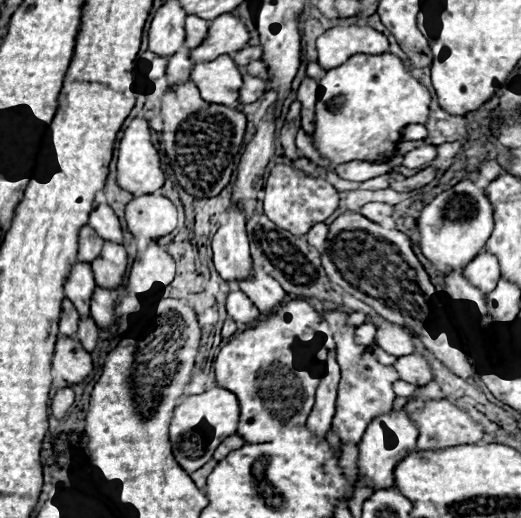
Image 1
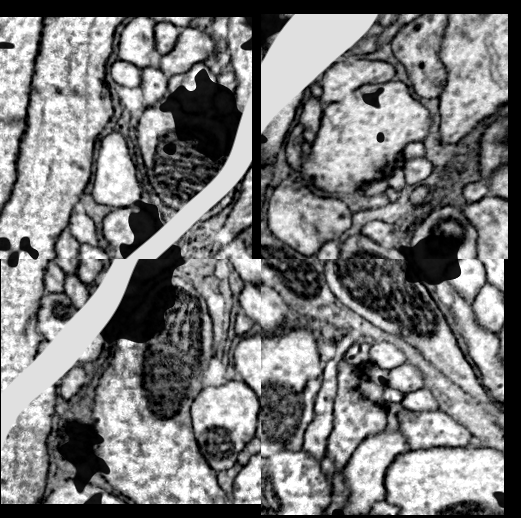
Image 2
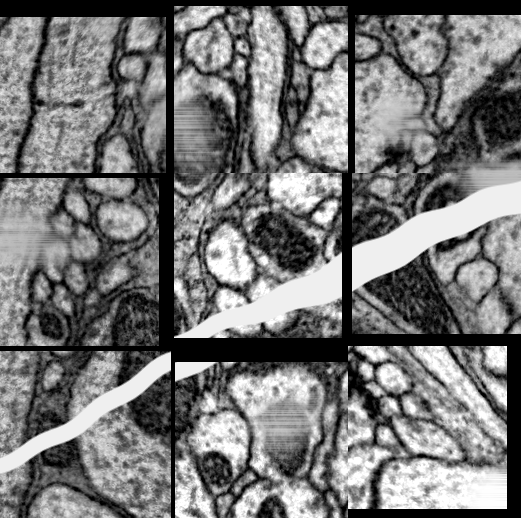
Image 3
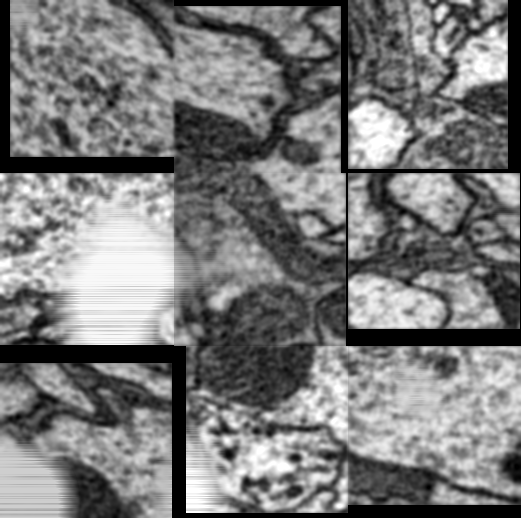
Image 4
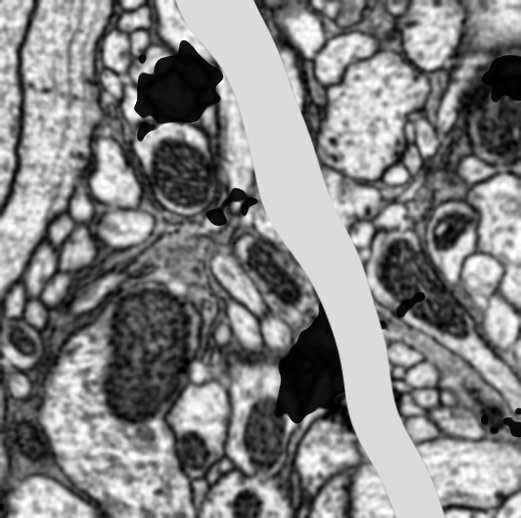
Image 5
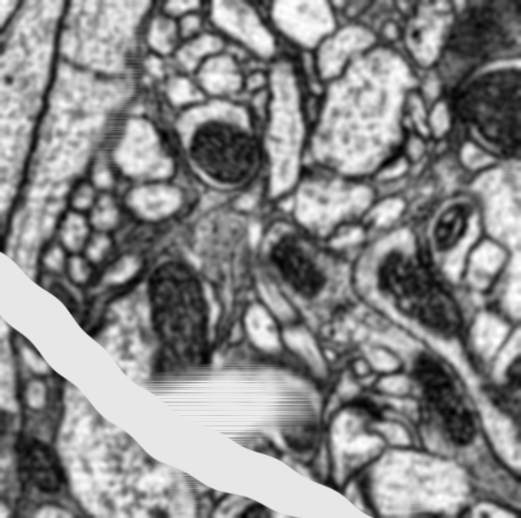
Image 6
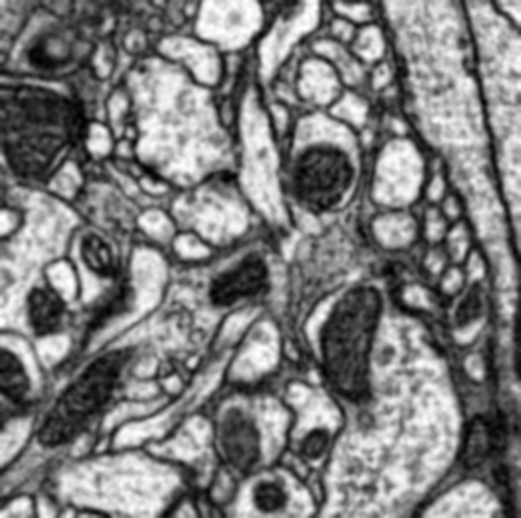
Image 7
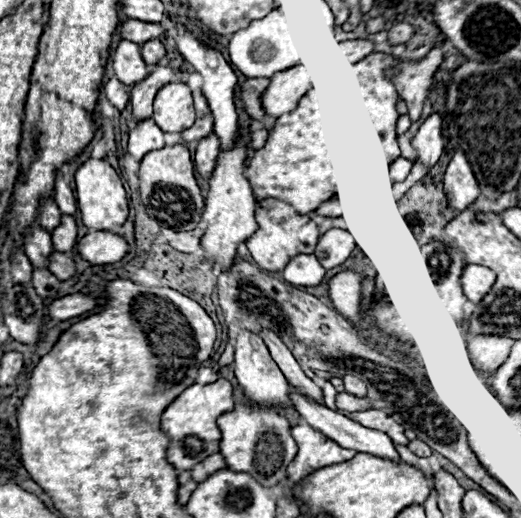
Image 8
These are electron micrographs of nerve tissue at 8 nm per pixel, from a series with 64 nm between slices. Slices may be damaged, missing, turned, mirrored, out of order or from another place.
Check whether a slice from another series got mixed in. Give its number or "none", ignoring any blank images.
4

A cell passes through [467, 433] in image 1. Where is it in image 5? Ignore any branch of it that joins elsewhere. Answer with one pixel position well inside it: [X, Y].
[456, 421]

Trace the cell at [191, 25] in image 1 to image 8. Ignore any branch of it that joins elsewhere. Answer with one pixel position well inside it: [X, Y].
[151, 53]

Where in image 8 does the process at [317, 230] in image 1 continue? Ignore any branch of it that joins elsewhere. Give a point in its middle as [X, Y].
[305, 271]

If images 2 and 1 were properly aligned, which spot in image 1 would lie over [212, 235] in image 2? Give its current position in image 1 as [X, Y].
[212, 219]

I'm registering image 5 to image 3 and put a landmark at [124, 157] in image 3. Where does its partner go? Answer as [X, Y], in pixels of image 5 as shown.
[120, 155]

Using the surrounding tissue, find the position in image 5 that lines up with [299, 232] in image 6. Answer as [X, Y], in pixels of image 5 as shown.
[263, 248]

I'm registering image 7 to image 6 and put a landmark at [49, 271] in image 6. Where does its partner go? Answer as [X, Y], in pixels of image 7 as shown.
[475, 289]

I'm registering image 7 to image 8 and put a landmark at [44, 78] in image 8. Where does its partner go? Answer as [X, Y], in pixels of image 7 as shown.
[464, 73]

